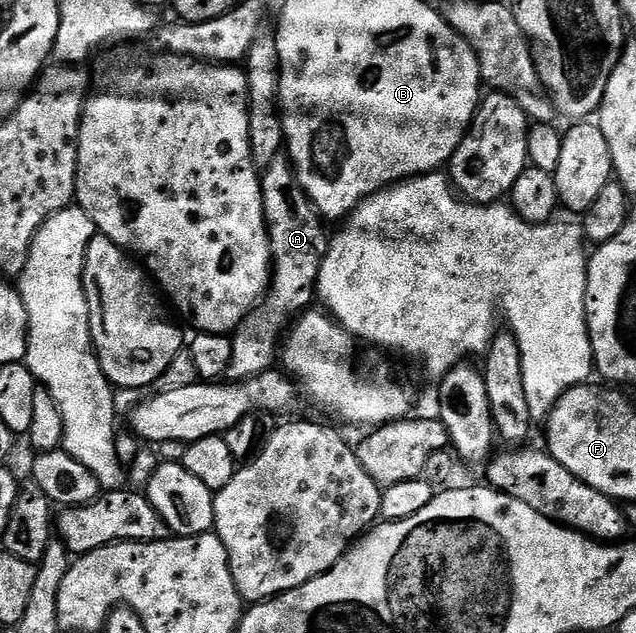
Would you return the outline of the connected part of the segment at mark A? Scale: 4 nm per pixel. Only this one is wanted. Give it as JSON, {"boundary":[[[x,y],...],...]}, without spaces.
{"boundary":[[[282,155],[271,159],[271,163],[260,174],[260,178],[265,226],[269,228],[269,246],[273,256],[273,268],[269,287],[263,300],[258,304],[257,308],[252,309],[243,318],[232,334],[233,346],[231,347],[231,363],[229,364],[227,377],[233,383],[250,381],[253,377],[270,372],[276,366],[273,365],[276,361],[278,364],[279,346],[282,344],[291,322],[312,306],[309,304],[314,304],[317,276],[323,267],[323,259],[327,255],[331,240],[330,234],[328,232],[325,234],[326,222],[321,214],[318,213],[317,206],[313,204],[313,200],[303,191],[303,187],[299,183],[297,173],[293,169],[293,164],[289,162],[288,156]]]}

